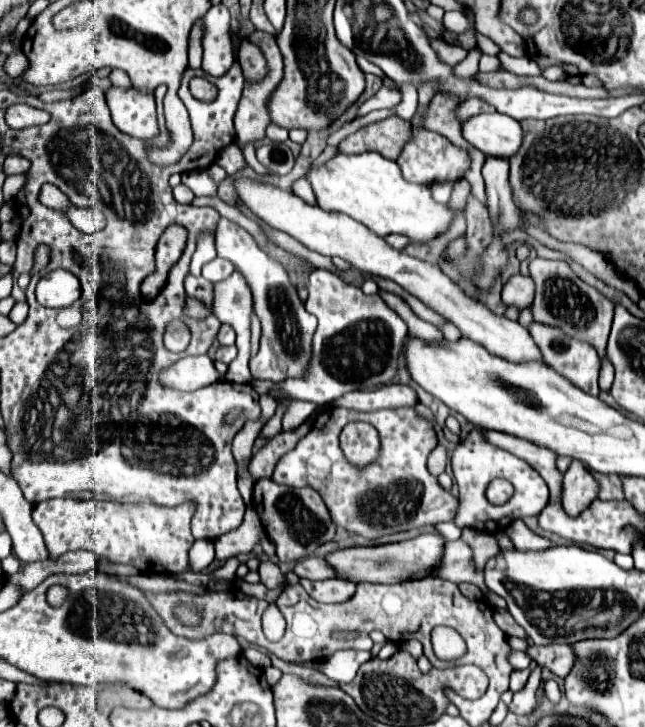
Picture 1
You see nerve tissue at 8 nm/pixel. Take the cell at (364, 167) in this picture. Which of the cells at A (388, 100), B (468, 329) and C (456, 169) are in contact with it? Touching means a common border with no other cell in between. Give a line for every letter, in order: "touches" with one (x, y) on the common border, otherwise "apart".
A: apart
B: touches (351, 218)
C: touches (407, 180)

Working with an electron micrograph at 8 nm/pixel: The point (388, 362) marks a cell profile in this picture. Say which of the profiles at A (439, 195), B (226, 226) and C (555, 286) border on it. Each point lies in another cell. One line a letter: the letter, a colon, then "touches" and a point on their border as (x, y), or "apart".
A: apart
B: touches (311, 358)
C: apart

